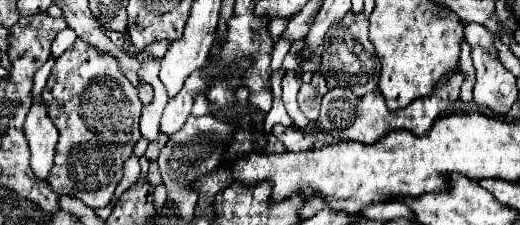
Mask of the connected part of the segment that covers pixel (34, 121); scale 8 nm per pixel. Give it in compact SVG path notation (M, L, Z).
M39 99L31 105L25 121L25 137L31 147L31 169L37 181L45 181L53 167L57 129L45 113L45 103Z

